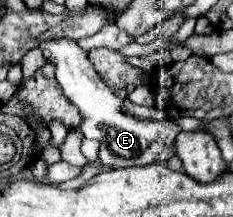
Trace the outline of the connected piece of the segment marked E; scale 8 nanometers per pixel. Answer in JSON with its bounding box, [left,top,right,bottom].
[41,39,181,169]

